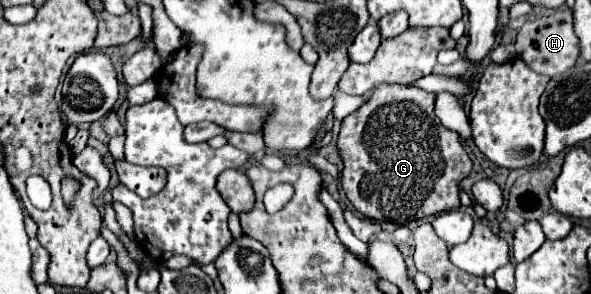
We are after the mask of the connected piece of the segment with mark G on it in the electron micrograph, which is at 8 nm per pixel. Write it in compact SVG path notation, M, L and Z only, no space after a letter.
M404 85L376 87L366 105L344 117L338 135L338 147L344 151L342 189L348 201L360 215L380 223L390 221L394 225L406 225L414 219L458 209L460 185L472 173L472 159L460 143L460 135L452 129L446 129L434 113L434 95Z

